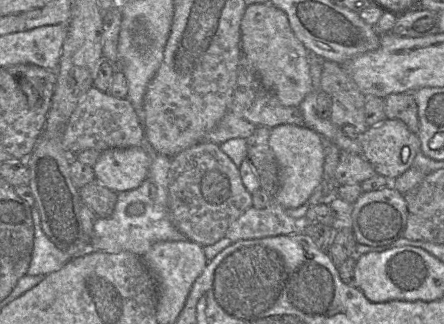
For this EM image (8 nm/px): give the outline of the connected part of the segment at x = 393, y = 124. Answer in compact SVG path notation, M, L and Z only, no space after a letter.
M385 119L370 127L360 137L361 155L372 165L378 175L393 181L409 170L416 155L421 152L421 142L417 134L411 132L399 119Z

